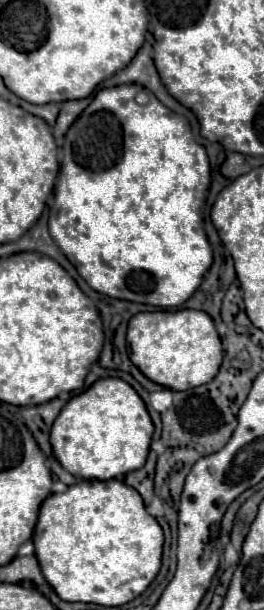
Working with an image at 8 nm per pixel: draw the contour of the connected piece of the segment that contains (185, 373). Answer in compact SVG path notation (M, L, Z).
M195 309L139 313L131 317L126 339L131 363L153 383L173 391L187 391L213 381L223 361L223 345L213 319Z

